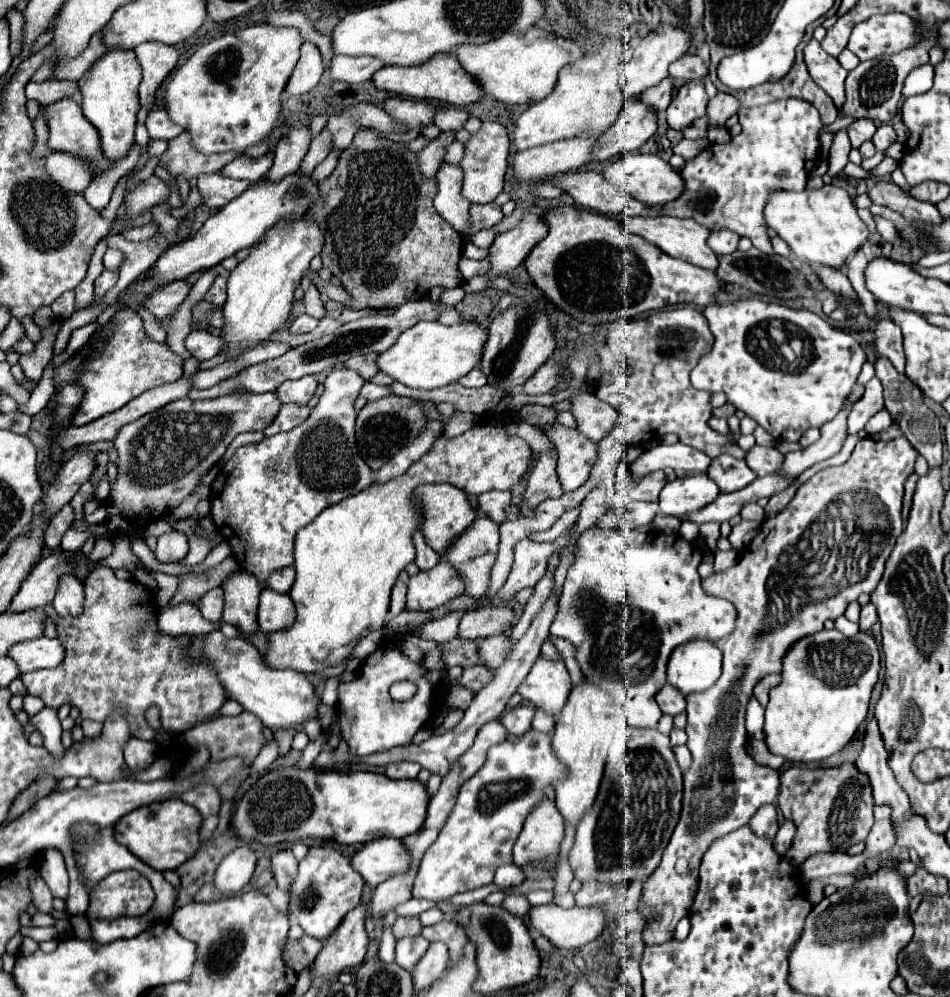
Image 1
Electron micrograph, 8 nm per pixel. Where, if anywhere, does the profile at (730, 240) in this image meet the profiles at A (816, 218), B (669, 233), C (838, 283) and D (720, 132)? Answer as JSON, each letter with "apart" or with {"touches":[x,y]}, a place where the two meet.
{"A":"apart","B":{"touches":[709,245]},"C":"apart","D":"apart"}

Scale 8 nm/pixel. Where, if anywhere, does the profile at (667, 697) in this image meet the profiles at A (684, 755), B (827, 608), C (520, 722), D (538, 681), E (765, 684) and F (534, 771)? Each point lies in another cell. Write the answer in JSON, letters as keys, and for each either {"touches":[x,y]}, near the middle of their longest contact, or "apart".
{"A":"apart","B":{"touches":[686,703]},"C":"apart","D":"apart","E":"apart","F":"apart"}

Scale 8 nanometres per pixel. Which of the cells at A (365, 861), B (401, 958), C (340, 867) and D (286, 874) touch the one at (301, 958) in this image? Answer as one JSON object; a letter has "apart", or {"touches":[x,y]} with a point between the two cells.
{"A":"apart","B":"apart","C":{"touches":[313,937]},"D":"apart"}

